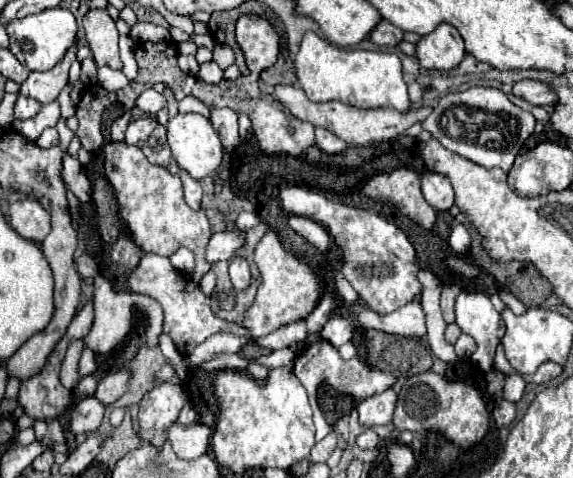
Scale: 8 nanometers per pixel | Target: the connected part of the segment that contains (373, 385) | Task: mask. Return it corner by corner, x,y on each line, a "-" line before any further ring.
316,341
312,347
308,347
306,351
302,351
302,353
296,357
296,363
294,363
294,375
296,375
296,377
302,381
302,385
306,387
313,412
316,441
320,441
320,439
326,437
331,431
330,425
325,419
324,412
320,408
317,408
317,385
328,383
328,385
334,387
336,391
342,391
344,395
352,395
352,397
358,401
364,401
366,397
372,397
374,393
382,393
384,389
392,387
394,381
396,381
396,377
392,377
392,375
388,375
388,373
384,373
384,371
366,367
358,357
354,357
354,359
350,359
350,361
344,361
328,341

